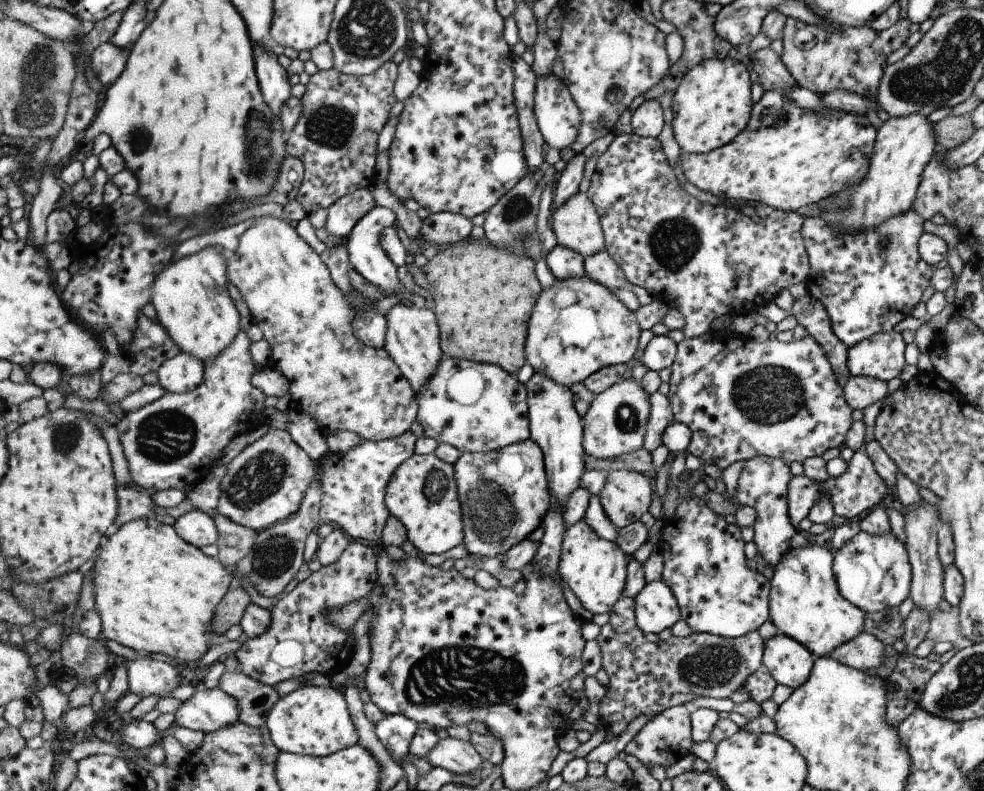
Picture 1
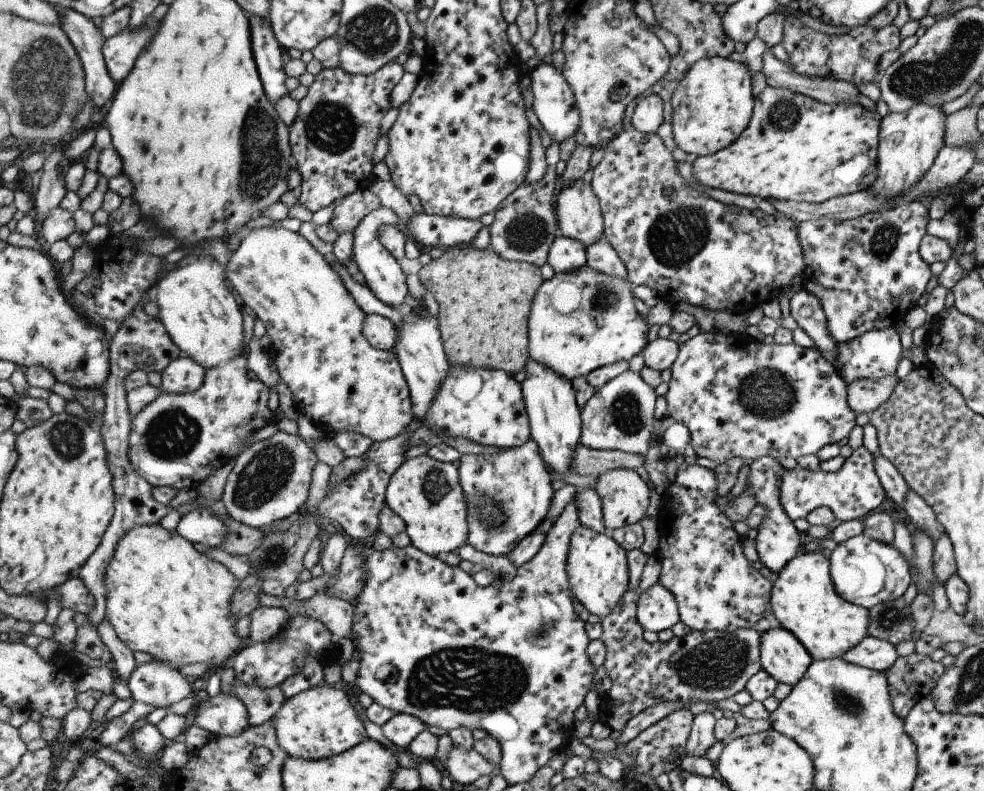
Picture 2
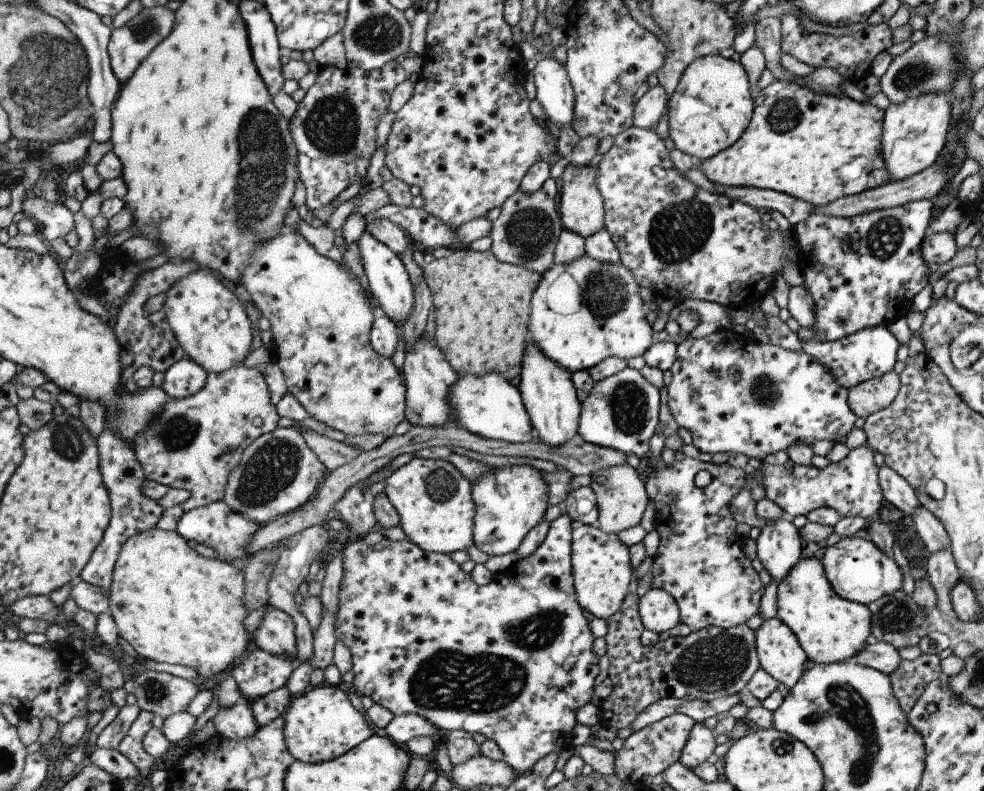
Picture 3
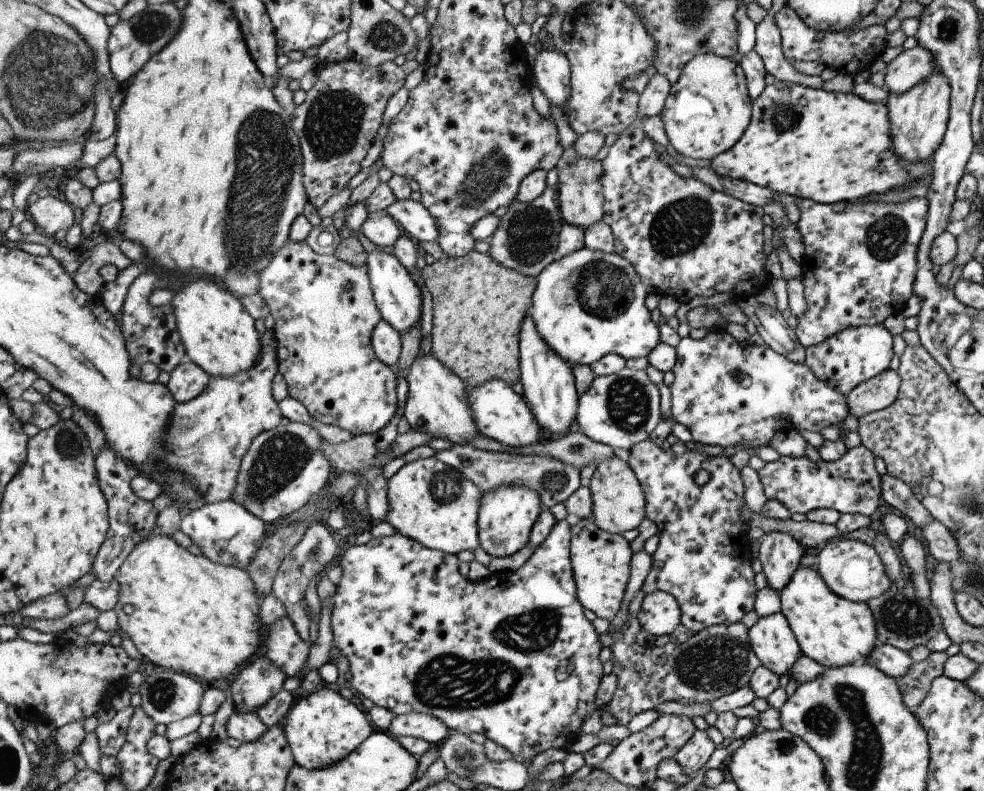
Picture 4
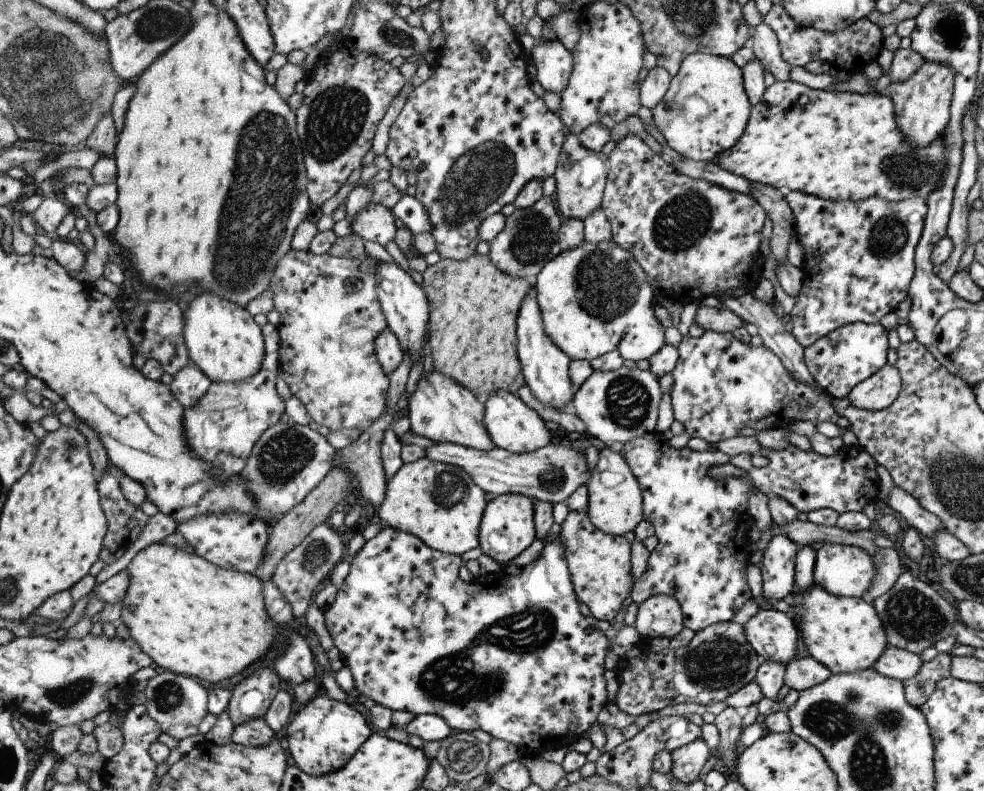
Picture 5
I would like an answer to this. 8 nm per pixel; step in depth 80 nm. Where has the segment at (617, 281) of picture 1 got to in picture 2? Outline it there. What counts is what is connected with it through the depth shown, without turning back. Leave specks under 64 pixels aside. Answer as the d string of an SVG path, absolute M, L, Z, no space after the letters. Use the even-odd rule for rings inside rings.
M605 237L602 241L595 242L595 245L587 248L587 264L593 270L599 270L599 274L615 276L629 281L629 274L623 260L619 258L617 250L609 243Z

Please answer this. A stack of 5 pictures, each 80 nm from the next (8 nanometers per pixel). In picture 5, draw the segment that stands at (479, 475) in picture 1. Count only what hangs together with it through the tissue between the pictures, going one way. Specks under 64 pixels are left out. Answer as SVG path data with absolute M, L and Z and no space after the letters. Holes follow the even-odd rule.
M515 493L499 495L488 502L482 518L480 547L502 567L519 558L538 539L534 502L528 496Z

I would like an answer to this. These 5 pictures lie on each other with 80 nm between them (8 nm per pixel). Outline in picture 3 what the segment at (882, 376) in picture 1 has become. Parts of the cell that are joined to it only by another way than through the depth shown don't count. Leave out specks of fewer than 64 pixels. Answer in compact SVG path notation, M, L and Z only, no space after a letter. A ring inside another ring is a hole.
M884 326L863 328L863 330L853 332L841 340L824 342L799 340L799 344L807 356L811 356L815 362L823 364L827 368L827 372L835 378L835 382L839 382L839 386L847 389L852 388L855 384L891 372L897 361L897 350L900 346Z

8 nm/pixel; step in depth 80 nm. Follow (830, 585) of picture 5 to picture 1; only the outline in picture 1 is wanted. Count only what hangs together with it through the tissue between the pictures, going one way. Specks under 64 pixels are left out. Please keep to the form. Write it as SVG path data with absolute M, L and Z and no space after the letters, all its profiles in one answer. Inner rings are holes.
M859 531L848 541L835 550L832 556L833 576L839 594L859 608L864 613L874 613L877 611L891 611L893 607L899 606L910 591L910 564L906 548L892 535L891 532L884 535L870 535Z

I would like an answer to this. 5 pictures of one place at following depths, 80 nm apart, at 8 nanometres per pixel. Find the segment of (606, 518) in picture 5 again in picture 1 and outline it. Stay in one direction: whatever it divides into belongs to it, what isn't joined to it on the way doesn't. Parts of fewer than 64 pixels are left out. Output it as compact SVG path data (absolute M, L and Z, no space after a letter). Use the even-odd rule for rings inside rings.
M619 469L608 473L599 496L607 516L616 527L625 528L641 521L649 512L654 500L653 483L639 471Z

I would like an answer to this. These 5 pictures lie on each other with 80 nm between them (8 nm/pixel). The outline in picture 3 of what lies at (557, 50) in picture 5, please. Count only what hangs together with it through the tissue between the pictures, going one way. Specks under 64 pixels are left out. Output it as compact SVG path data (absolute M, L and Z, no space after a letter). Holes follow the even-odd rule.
M550 55L536 64L532 74L536 100L545 118L557 128L572 126L575 122L576 95L565 64Z

